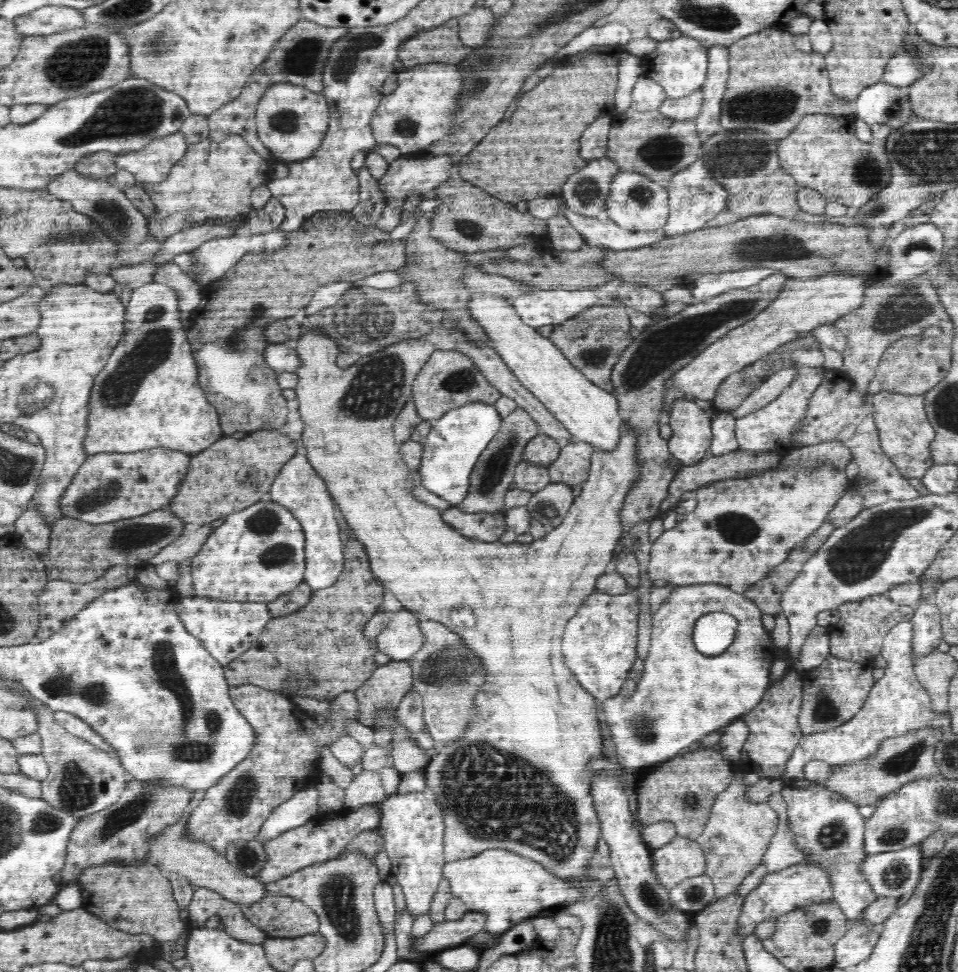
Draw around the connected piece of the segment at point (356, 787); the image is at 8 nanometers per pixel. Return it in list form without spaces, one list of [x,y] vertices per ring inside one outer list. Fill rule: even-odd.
[[[363,770],[355,776],[345,789],[344,803],[346,811],[356,810],[366,805],[382,803],[387,797],[379,771]]]

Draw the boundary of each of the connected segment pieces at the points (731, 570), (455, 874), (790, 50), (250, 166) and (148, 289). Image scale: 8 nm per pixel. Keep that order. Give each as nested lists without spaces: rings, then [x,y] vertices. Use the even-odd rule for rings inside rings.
[[[799,466],[770,468],[760,476],[744,476],[720,480],[695,490],[697,505],[670,530],[664,530],[651,545],[647,575],[651,582],[666,580],[668,584],[686,586],[714,583],[743,592],[754,583],[765,578],[774,567],[784,561],[788,550],[793,550],[808,536],[812,536],[822,523],[827,521],[829,512],[842,498],[849,486],[845,471],[833,466],[820,466],[808,472]]]
[[[500,848],[485,850],[469,859],[448,862],[443,866],[443,878],[451,884],[451,893],[464,901],[469,912],[476,911],[486,915],[485,930],[495,935],[514,928],[518,922],[540,915],[545,910],[556,910],[564,904],[578,902],[582,889],[574,882],[562,882],[552,875],[538,861],[520,856],[509,850]]]
[[[767,28],[745,36],[728,47],[728,56],[729,77],[726,82],[726,92],[722,96],[720,120],[720,126],[724,130],[756,129],[778,141],[786,138],[806,115],[826,114],[857,118],[853,103],[836,97],[830,91],[825,56],[814,51],[805,53],[798,50],[793,43],[793,35],[787,28]]]
[[[242,135],[227,136],[219,143],[208,138],[189,145],[184,158],[174,164],[166,180],[140,184],[155,205],[154,214],[147,219],[148,235],[164,242],[175,232],[210,219],[234,229],[243,227],[253,212],[252,191],[270,179],[272,165]]]
[[[150,282],[150,284],[144,284],[140,288],[133,290],[130,302],[126,309],[125,319],[125,332],[122,339],[116,344],[116,348],[112,351],[110,358],[107,360],[106,366],[98,373],[95,378],[92,392],[90,394],[90,408],[87,418],[87,433],[83,440],[83,447],[87,456],[97,455],[100,453],[131,453],[141,450],[158,448],[158,446],[164,446],[164,448],[170,448],[175,451],[185,452],[189,455],[195,455],[199,452],[206,450],[210,444],[214,444],[217,440],[224,437],[220,426],[220,419],[214,409],[207,400],[204,389],[198,384],[198,365],[197,360],[194,360],[193,350],[187,338],[187,332],[183,328],[180,319],[179,297],[176,290],[165,286],[158,282]]]

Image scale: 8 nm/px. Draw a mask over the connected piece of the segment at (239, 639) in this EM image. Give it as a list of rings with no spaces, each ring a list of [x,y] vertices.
[[[196,596],[179,598],[176,612],[183,627],[204,645],[204,648],[223,666],[230,664],[250,650],[262,634],[266,623],[273,617],[268,603],[214,600]]]

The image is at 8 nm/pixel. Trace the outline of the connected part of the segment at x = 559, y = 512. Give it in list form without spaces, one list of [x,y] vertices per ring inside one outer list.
[[[550,483],[536,491],[527,504],[532,518],[536,518],[550,532],[564,520],[575,501],[572,487],[564,483]]]

